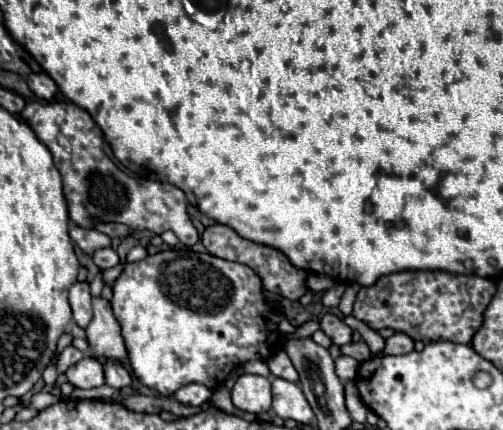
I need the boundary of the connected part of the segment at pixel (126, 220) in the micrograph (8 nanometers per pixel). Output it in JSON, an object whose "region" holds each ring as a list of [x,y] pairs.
{"region":[[[29,102],[21,116],[29,120],[37,138],[53,154],[55,166],[63,176],[63,194],[69,204],[69,218],[75,226],[91,230],[99,222],[119,222],[133,230],[151,230],[155,234],[171,230],[185,246],[199,242],[199,234],[185,208],[185,194],[169,182],[135,180],[121,172],[103,152],[103,134],[85,110],[67,102]]]}

